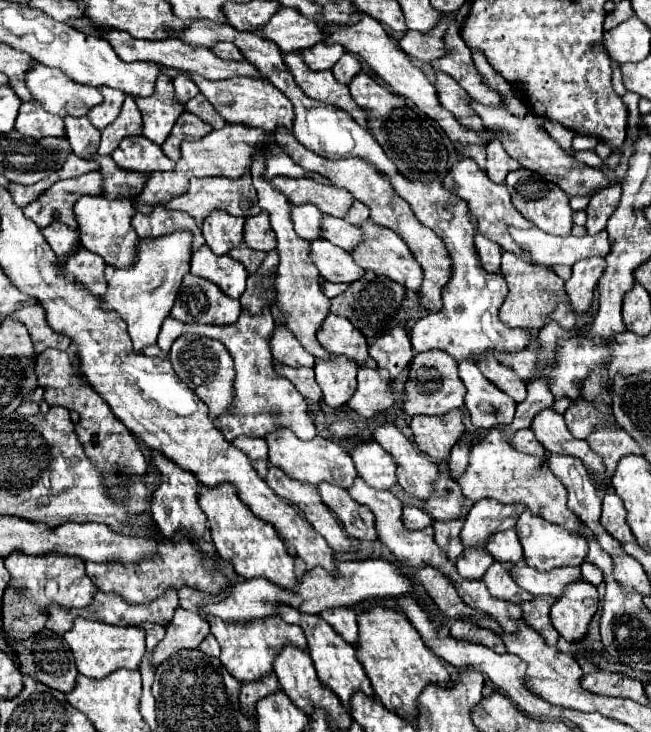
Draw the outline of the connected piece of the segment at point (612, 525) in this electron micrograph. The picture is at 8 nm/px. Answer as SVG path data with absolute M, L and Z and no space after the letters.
M613 488L605 490L603 496L603 516L601 524L619 540L619 542L635 542L635 536L631 534L631 528L625 520L625 508L621 498L615 494Z

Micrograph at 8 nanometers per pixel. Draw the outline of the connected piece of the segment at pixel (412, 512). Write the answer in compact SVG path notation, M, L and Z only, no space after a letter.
M405 506L403 510L403 524L407 530L421 530L421 528L427 528L433 524L431 516L421 510L421 508L415 508L415 506Z

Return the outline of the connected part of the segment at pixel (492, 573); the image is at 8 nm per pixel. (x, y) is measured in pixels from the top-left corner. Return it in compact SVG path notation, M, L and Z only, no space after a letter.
M493 562L489 566L489 570L483 576L483 582L487 584L489 592L501 600L509 600L515 604L521 604L525 600L533 600L535 596L525 592L523 588L519 588L515 584L515 580L511 578L511 564L505 562Z

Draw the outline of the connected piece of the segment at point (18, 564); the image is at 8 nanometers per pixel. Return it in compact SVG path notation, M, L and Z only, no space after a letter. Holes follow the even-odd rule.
M11 552L5 558L5 566L11 572L11 582L3 596L3 632L13 640L27 640L45 628L43 608L49 604L61 604L67 608L87 606L97 592L97 586L85 574L85 562L77 556L65 556L49 552L45 556L29 556L23 552ZM23 590L23 596L19 596Z

